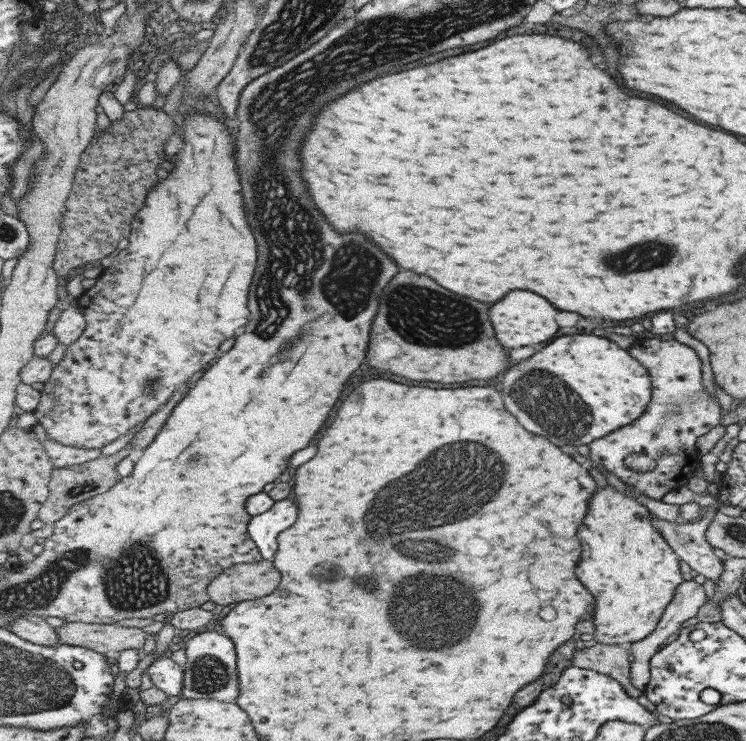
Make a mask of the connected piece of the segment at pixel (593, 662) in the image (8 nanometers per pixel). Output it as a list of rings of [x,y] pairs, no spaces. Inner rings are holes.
[[[599,644],[574,650],[572,652],[572,666],[585,668],[606,675],[617,681],[627,696],[636,699],[642,692],[631,686],[629,681],[630,663],[627,653],[619,644]]]

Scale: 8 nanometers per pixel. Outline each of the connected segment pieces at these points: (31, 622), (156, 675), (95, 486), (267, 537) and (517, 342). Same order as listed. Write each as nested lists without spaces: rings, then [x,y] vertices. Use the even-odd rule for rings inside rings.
[[[22,616],[16,618],[8,628],[25,640],[45,646],[57,646],[62,642],[56,628],[42,616]]]
[[[160,656],[159,659],[153,659],[143,672],[149,676],[156,688],[167,695],[181,696],[181,691],[184,690],[184,669],[185,665],[179,666],[170,657]]]
[[[125,446],[112,455],[101,455],[95,460],[89,460],[89,462],[83,464],[55,470],[51,482],[52,494],[48,499],[48,503],[41,507],[38,518],[45,524],[54,525],[69,512],[74,504],[83,503],[87,499],[106,493],[117,485],[121,479],[117,472],[118,464],[130,456],[134,456],[134,448]]]
[[[291,496],[275,502],[273,508],[263,514],[252,516],[249,523],[249,536],[257,543],[265,560],[275,560],[279,534],[297,522],[299,506],[289,498]]]
[[[509,292],[509,296],[505,296],[501,302],[497,302],[491,308],[493,326],[497,328],[497,338],[507,349],[517,348],[517,346],[535,346],[551,340],[559,332],[559,324],[555,318],[557,312],[559,310],[553,308],[553,304],[547,298],[535,292]]]

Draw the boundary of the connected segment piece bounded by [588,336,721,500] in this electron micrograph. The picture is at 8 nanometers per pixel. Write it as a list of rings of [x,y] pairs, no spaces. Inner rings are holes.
[[[647,336],[635,340],[633,346],[627,348],[627,352],[633,352],[633,358],[647,370],[651,382],[650,399],[645,410],[631,423],[609,432],[608,435],[600,439],[592,440],[588,444],[589,456],[588,462],[601,466],[609,470],[617,479],[624,484],[632,486],[634,490],[642,492],[649,498],[660,500],[664,494],[671,490],[681,488],[687,480],[693,477],[697,470],[698,452],[695,448],[695,440],[702,434],[705,434],[710,428],[713,428],[720,421],[721,414],[719,403],[705,391],[701,383],[701,367],[697,354],[685,344],[673,340],[661,340],[659,337]],[[629,454],[645,454],[647,458],[655,461],[654,469],[651,472],[633,472],[631,468],[623,465],[623,458]]]

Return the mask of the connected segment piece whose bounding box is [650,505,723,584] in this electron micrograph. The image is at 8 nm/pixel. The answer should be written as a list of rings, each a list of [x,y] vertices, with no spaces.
[[[704,506],[701,517],[692,523],[668,522],[652,514],[650,523],[680,560],[715,584],[723,570],[722,560],[713,555],[712,546],[704,537],[707,525],[714,517],[714,508]]]

